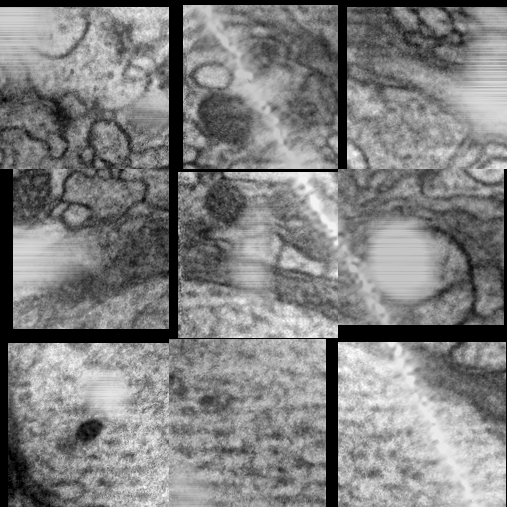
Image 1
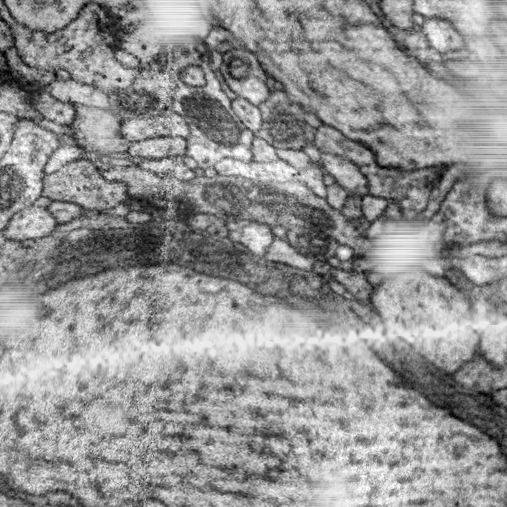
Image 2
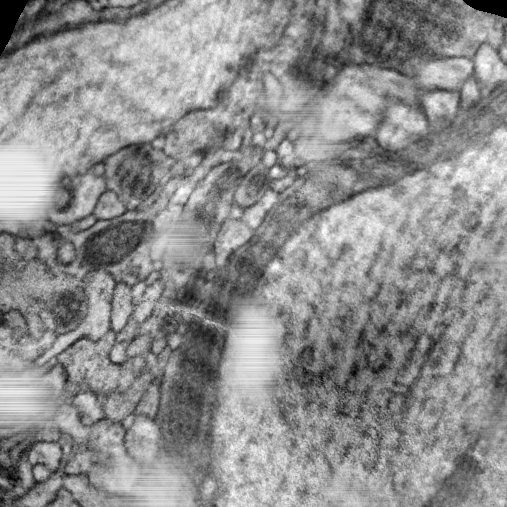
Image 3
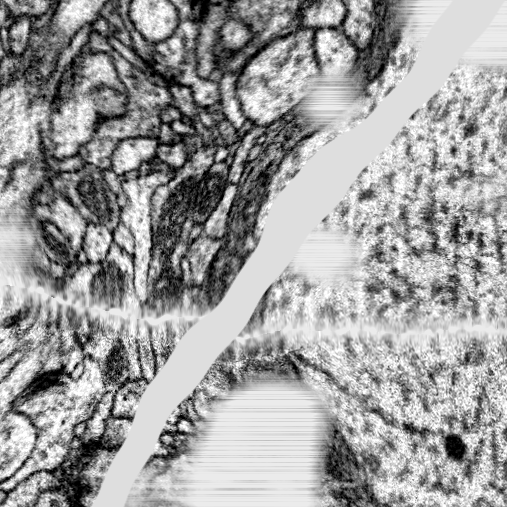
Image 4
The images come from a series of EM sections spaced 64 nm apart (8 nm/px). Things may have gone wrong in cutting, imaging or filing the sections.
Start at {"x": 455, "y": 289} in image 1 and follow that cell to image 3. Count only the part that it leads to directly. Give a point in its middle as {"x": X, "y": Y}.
{"x": 406, "y": 123}

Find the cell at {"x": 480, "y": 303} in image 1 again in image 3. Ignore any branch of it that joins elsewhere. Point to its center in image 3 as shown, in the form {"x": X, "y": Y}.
{"x": 450, "y": 74}

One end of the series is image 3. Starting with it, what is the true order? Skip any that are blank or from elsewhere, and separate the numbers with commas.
3, 2, 4, 1

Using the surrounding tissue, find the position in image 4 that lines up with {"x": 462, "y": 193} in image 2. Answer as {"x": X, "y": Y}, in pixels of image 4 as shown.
{"x": 150, "y": 54}

